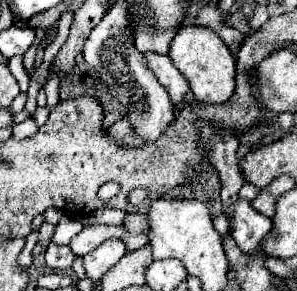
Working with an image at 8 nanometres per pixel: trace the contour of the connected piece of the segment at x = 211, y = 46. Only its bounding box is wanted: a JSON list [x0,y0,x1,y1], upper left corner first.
[168,24,236,104]

